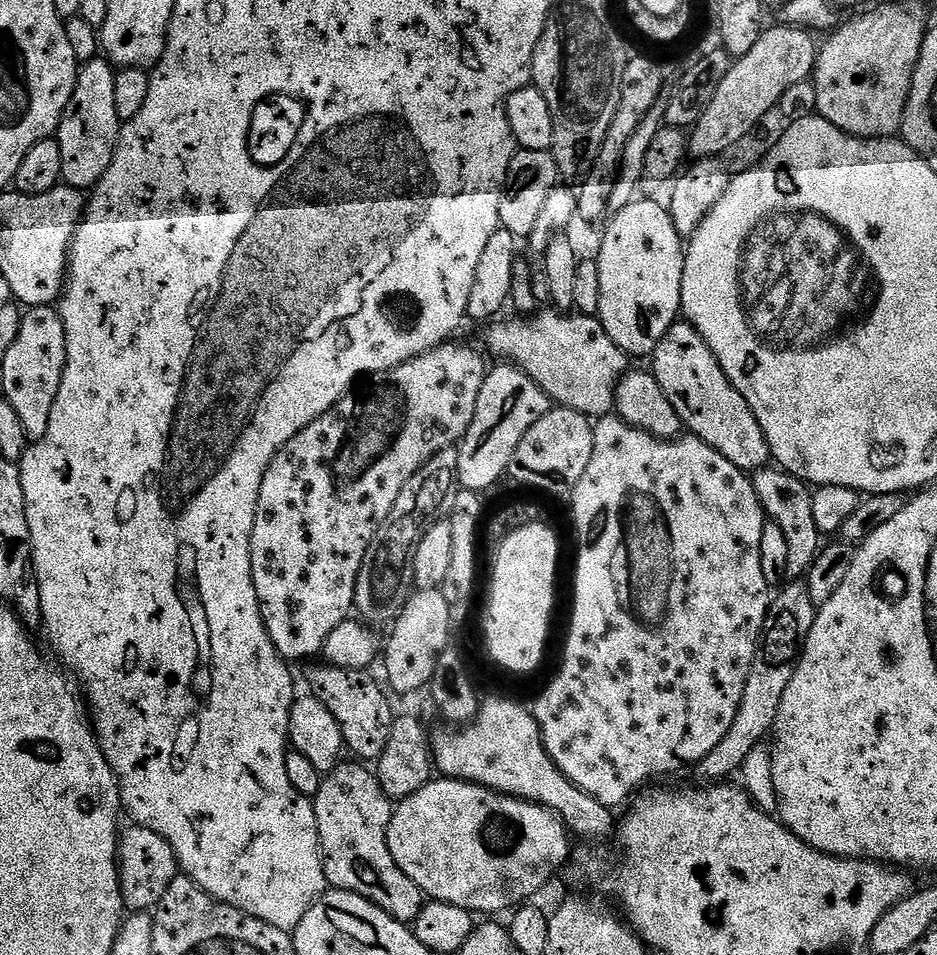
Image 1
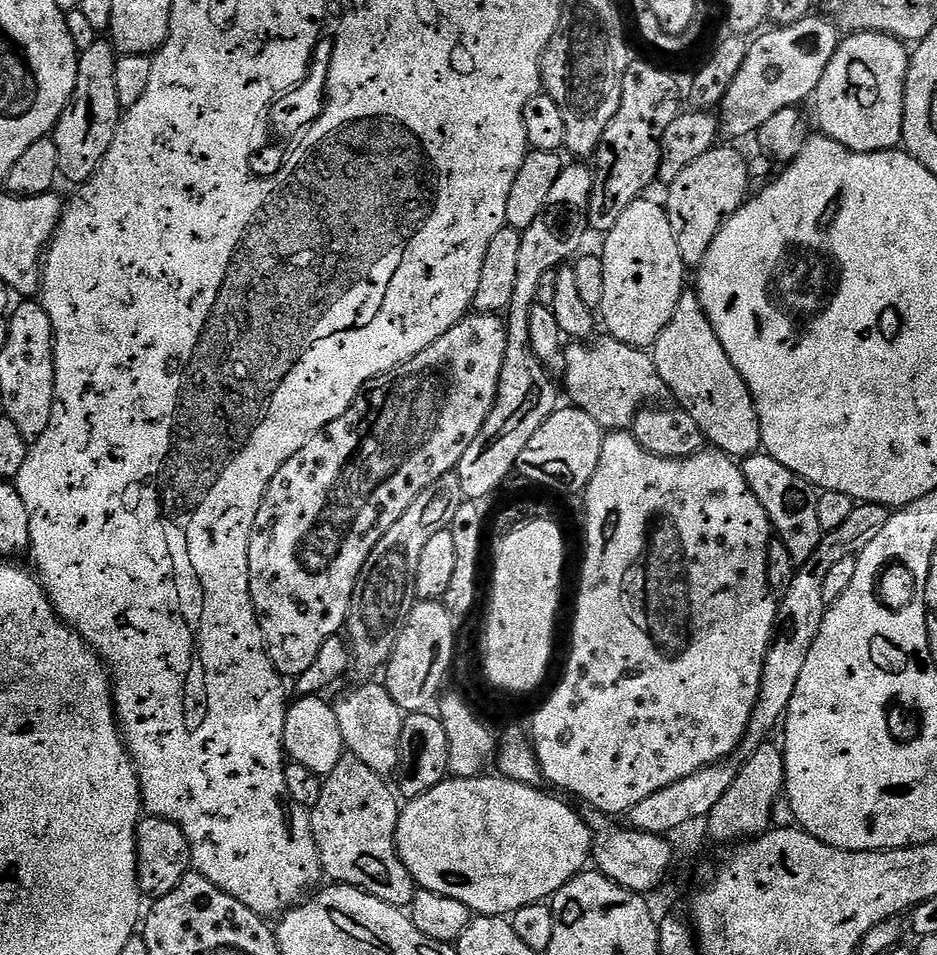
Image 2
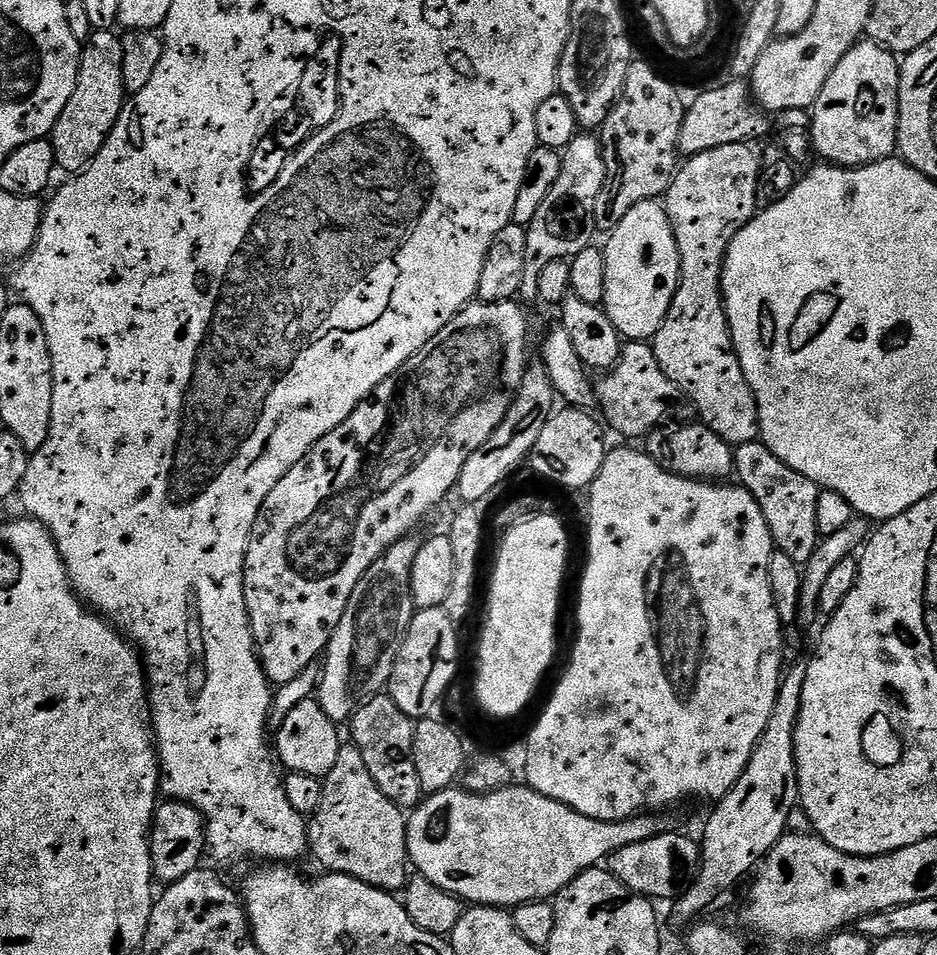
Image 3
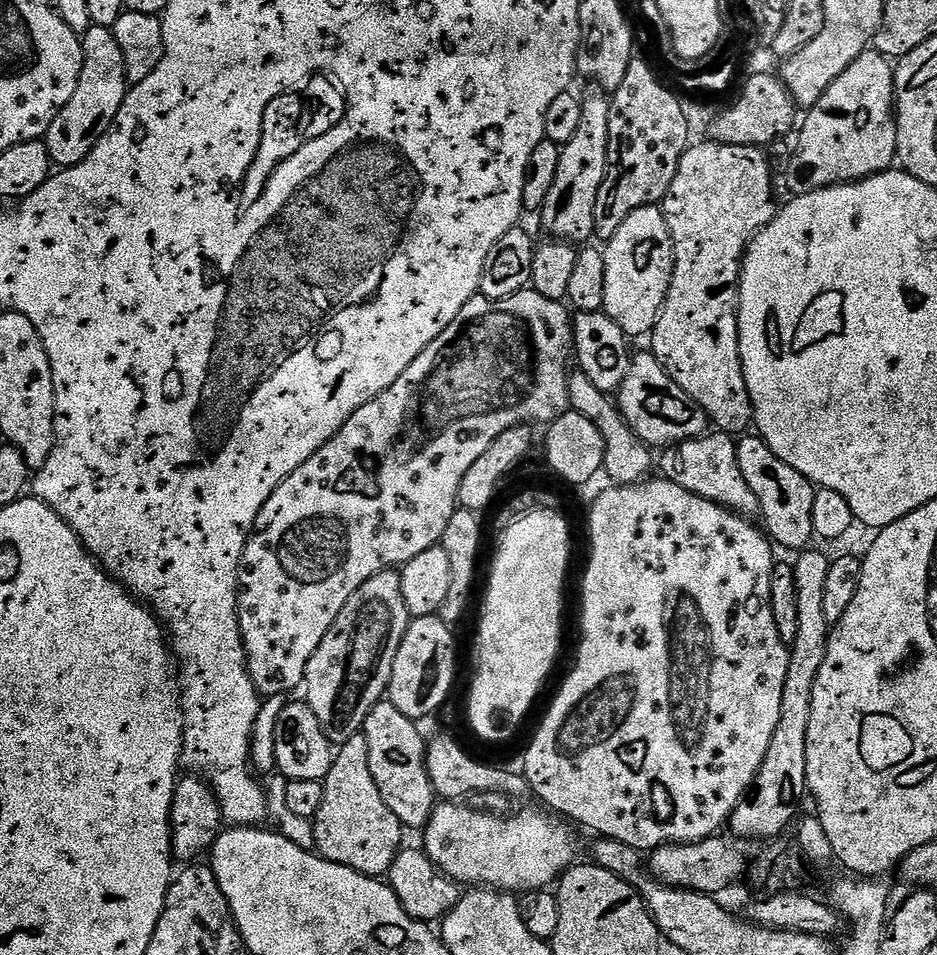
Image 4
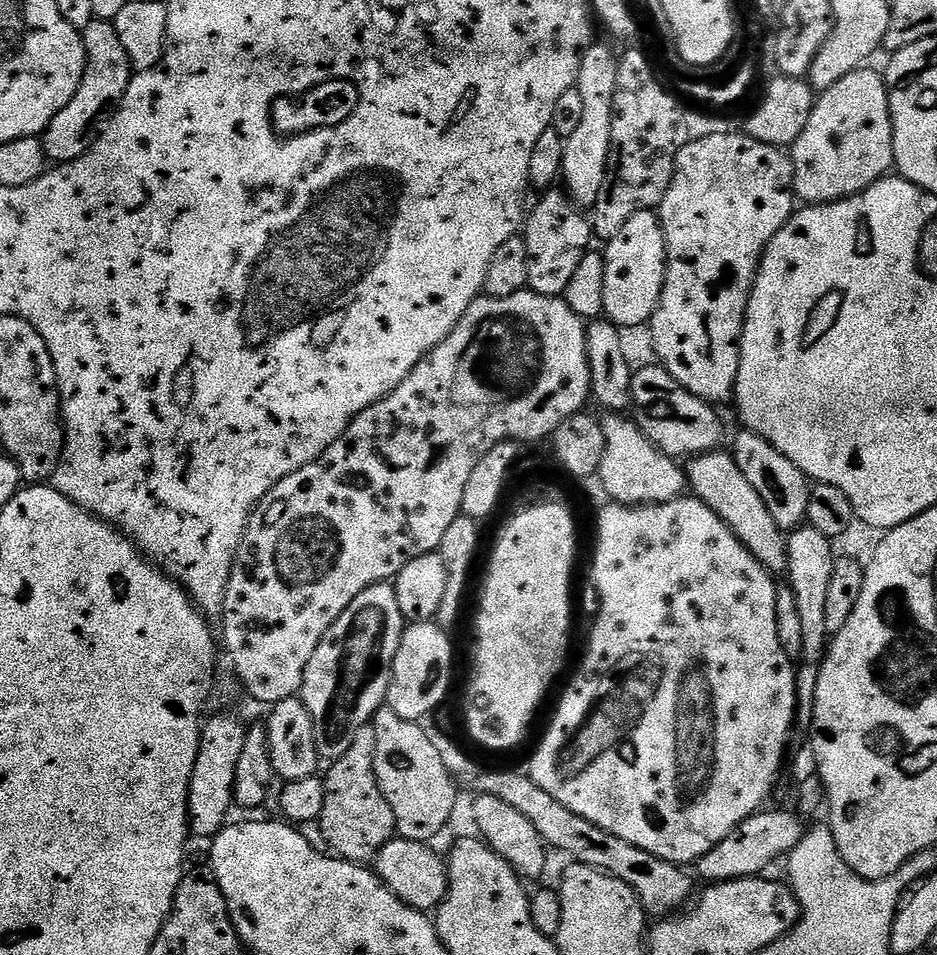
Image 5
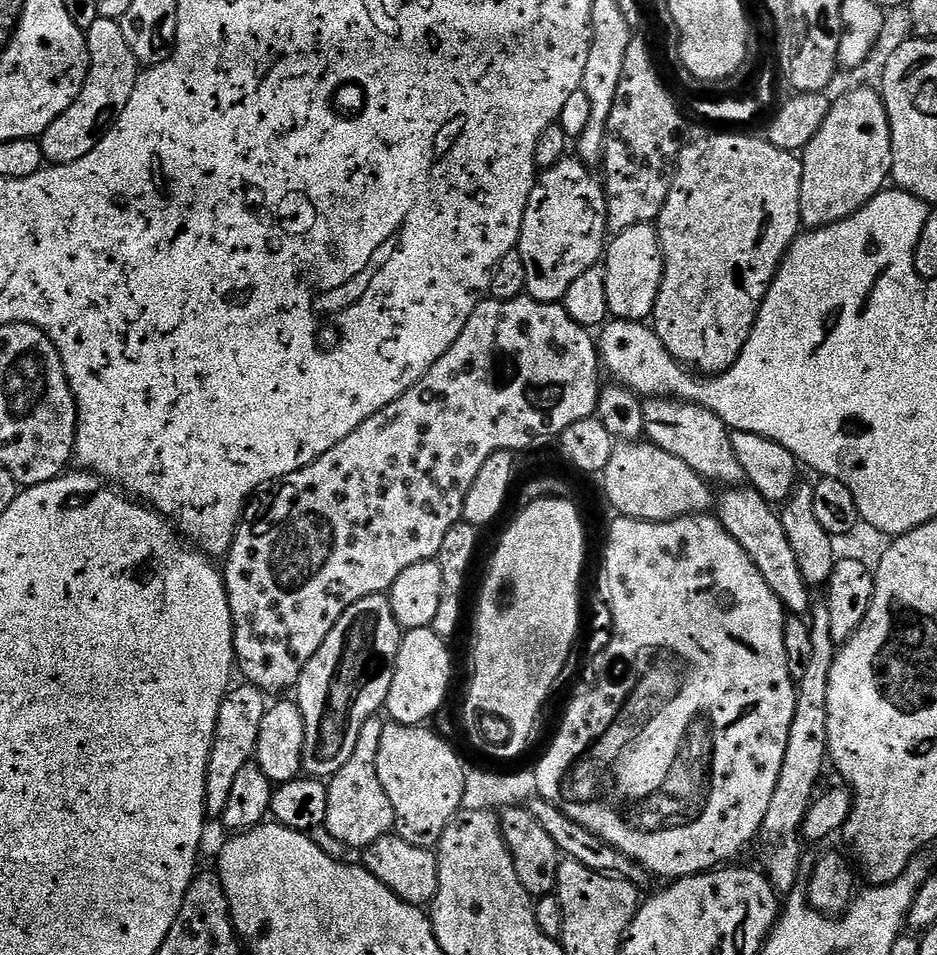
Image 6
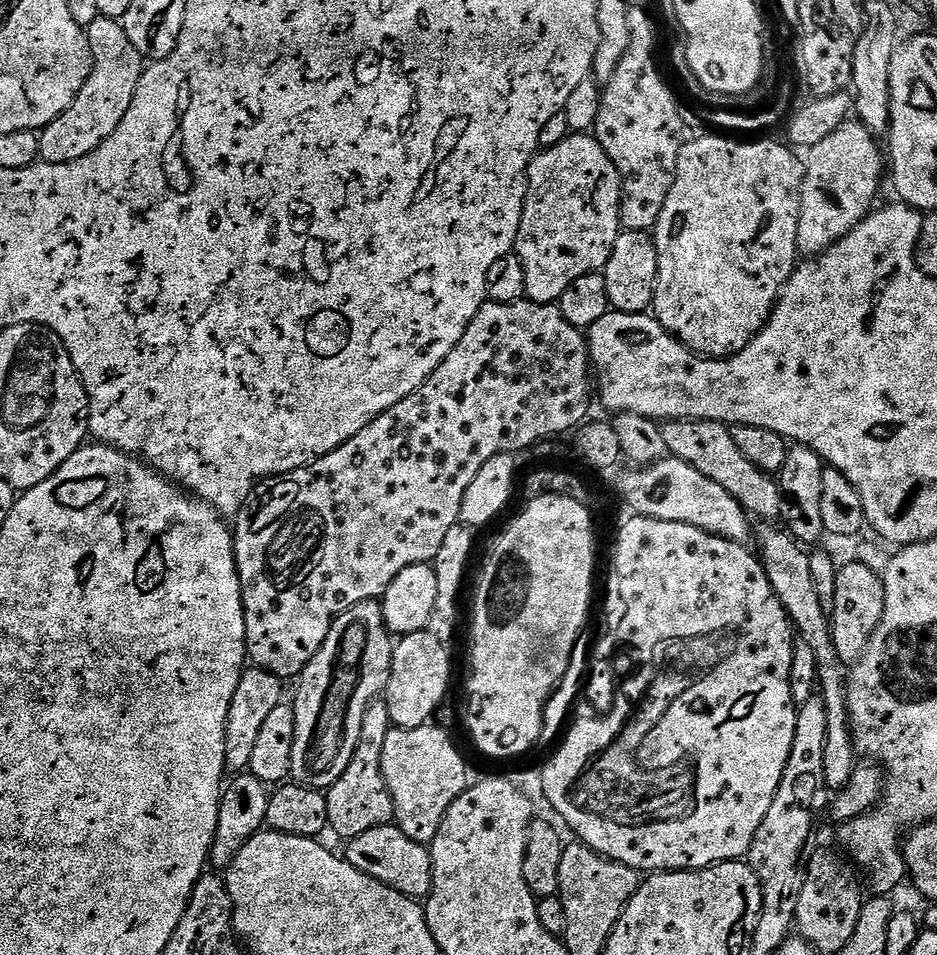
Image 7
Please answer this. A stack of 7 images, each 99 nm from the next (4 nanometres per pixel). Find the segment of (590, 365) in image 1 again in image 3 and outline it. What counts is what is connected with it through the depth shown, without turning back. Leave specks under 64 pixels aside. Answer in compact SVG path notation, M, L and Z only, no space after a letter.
M625 343L616 367L601 376L604 377L600 381L597 379L594 384L598 412L603 423L620 436L644 438L665 422L688 422L693 419L692 405L682 390L678 390L678 386L666 378L662 366L658 366L658 358L651 343Z

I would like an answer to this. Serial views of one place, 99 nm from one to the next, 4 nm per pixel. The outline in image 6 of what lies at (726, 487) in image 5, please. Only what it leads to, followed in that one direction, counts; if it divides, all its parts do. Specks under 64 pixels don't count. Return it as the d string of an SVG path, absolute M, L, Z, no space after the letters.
M732 486L721 491L718 496L718 519L720 525L729 532L750 554L750 562L758 566L762 578L766 578L766 586L778 594L778 598L784 603L785 609L792 614L804 614L809 611L810 589L802 578L802 570L798 570L798 562L794 559L794 549L790 546L790 538L786 538L786 530L782 530L782 522L777 509L762 498L751 486Z

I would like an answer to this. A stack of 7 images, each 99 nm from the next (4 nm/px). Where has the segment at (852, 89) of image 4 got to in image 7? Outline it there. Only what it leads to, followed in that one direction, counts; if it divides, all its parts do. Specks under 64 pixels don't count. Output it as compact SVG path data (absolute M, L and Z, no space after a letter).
M850 118L842 126L838 126L838 130L830 134L830 138L818 142L818 146L814 146L807 153L804 165L804 185L800 191L800 221L796 243L797 249L805 257L818 256L842 238L846 238L846 234L850 234L850 230L854 230L854 226L858 226L867 218L868 213L873 211L877 203L875 202L876 191L880 188L880 175L883 172L885 175L886 172L886 160L882 155L881 145L879 148L876 142L878 142L877 137L866 125L861 124L856 118Z

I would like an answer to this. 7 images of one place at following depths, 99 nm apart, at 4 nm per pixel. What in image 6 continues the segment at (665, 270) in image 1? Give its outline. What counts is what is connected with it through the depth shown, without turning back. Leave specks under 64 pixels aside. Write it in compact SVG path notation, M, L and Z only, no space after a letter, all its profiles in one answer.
M639 224L615 233L607 245L602 266L606 270L606 302L609 313L618 320L647 321L656 305L664 277L664 252L660 249L659 231L652 224Z

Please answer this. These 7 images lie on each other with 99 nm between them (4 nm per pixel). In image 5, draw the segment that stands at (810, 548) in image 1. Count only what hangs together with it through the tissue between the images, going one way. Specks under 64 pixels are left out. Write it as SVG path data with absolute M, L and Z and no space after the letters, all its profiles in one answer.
M740 430L733 438L730 451L734 462L738 462L738 470L742 470L742 474L746 474L746 482L758 490L758 498L762 498L766 510L770 510L771 517L782 531L791 534L807 521L812 493L810 481L798 466L794 466L794 462L790 462L790 458L786 458L786 454L774 450L766 438L747 430Z

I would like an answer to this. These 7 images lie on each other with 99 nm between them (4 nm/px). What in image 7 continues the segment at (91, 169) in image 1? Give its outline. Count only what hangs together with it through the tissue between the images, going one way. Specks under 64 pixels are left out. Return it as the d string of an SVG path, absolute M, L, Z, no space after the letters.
M108 16L98 17L90 22L87 28L88 41L90 42L90 54L92 55L92 73L86 78L82 90L78 90L78 98L70 102L70 106L54 122L39 129L40 160L45 164L65 164L66 162L78 162L78 158L86 158L90 150L98 150L114 130L118 130L118 122L126 118L126 110L130 110L130 102L134 102L134 90L138 90L140 76L144 73L146 61L143 56L134 50L134 42L126 38L126 30L120 20L111 20Z

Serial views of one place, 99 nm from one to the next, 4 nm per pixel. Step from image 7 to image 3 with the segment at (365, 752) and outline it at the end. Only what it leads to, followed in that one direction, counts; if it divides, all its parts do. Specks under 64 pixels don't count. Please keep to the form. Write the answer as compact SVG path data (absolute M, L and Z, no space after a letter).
M351 742L341 743L338 750L338 762L334 762L334 770L323 777L324 789L322 802L316 813L307 821L308 848L310 856L321 864L321 869L338 876L353 876L384 892L399 893L410 879L410 861L408 858L408 822L399 804L396 804L382 790L378 790L378 782L370 775L370 769L362 758L362 750L358 750Z

